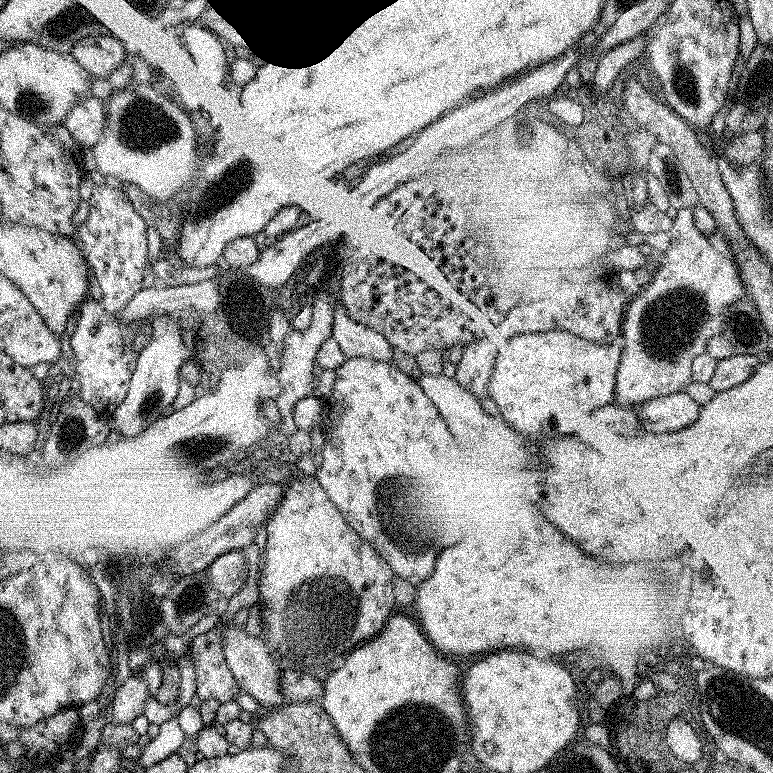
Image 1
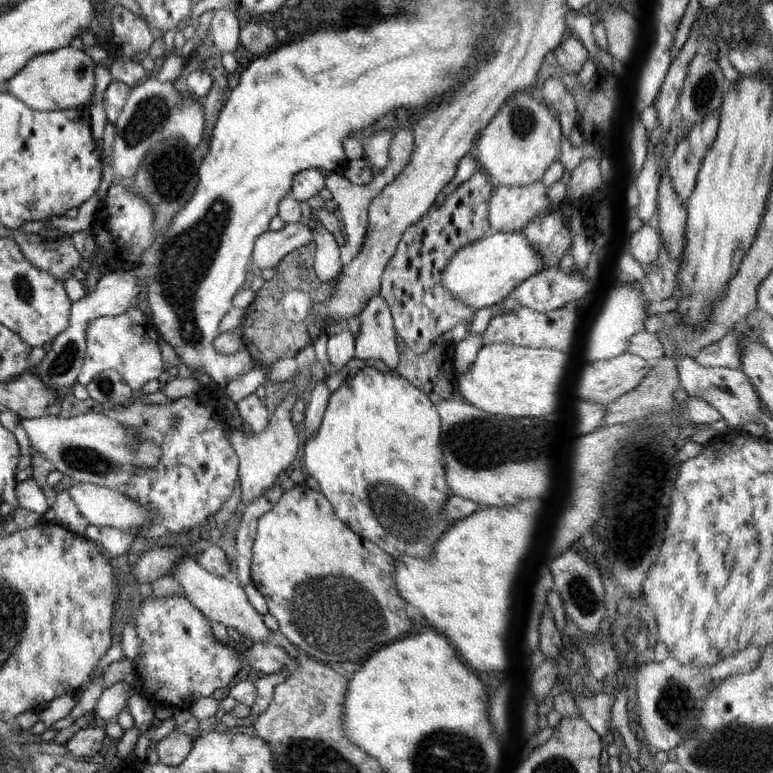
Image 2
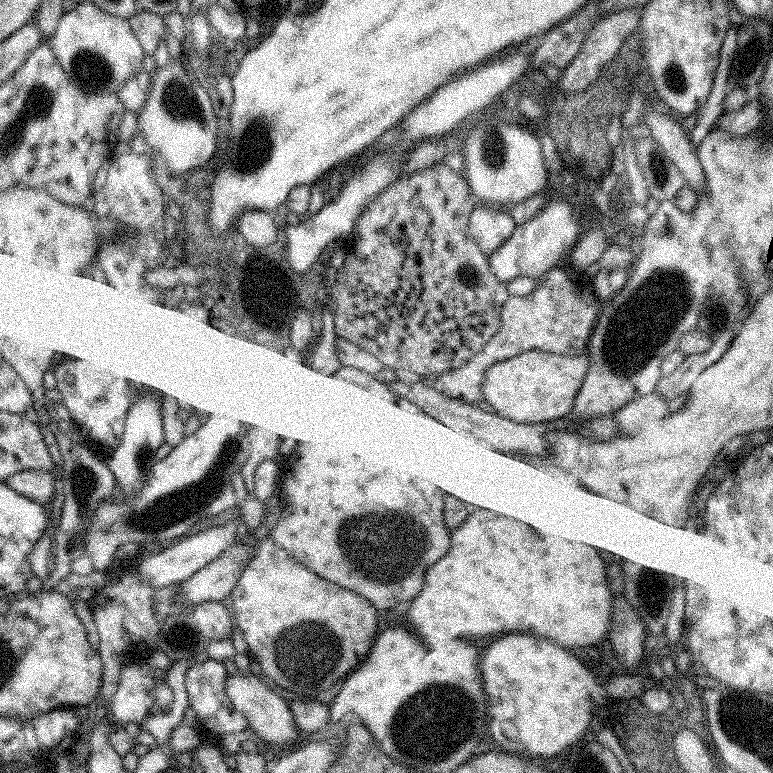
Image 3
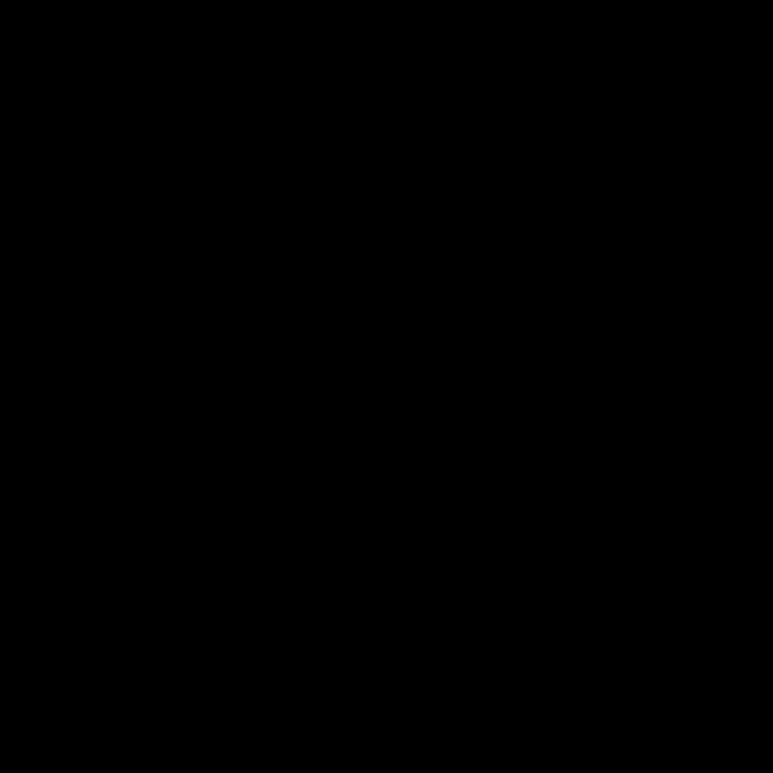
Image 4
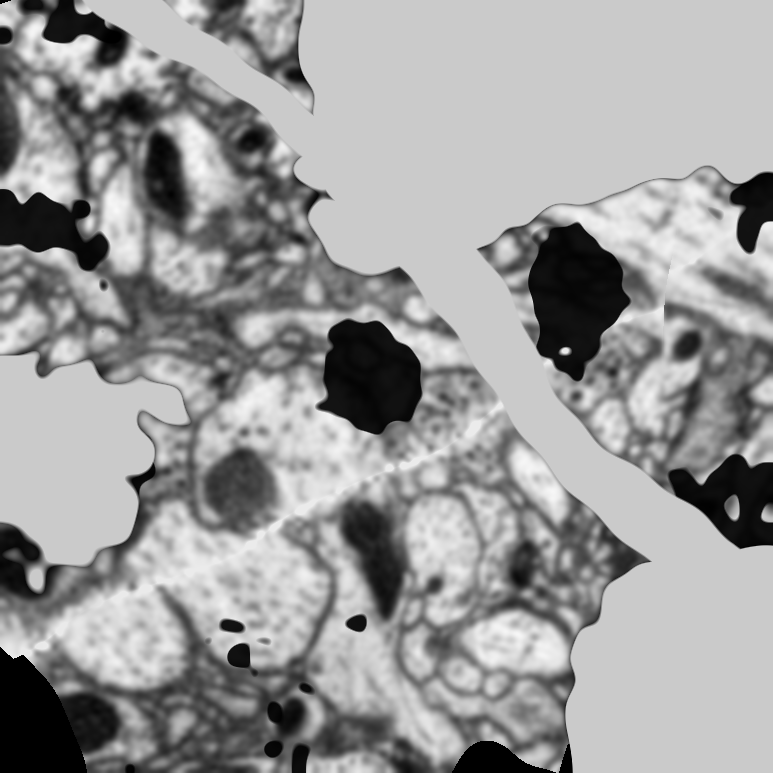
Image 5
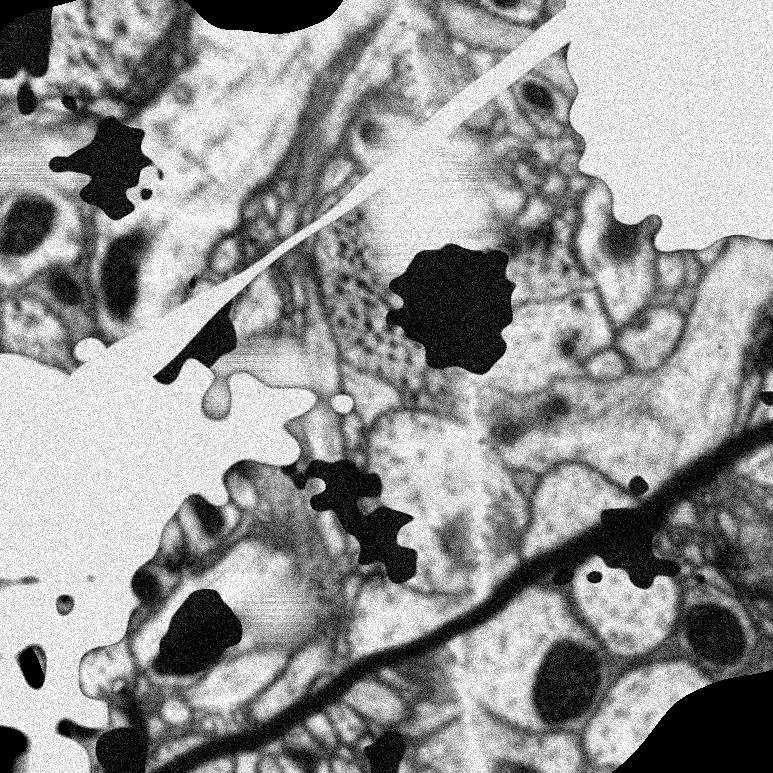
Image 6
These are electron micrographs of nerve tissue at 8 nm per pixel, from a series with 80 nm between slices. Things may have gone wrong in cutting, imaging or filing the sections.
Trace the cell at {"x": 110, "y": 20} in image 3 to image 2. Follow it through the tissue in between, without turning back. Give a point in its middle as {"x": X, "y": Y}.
{"x": 64, "y": 80}

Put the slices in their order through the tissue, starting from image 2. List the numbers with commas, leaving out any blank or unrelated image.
2, 5, 6, 1, 3

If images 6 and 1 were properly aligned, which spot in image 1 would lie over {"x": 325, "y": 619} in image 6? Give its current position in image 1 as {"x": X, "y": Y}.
{"x": 258, "y": 492}

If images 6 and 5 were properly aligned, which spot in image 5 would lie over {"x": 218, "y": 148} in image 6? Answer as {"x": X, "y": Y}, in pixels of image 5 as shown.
{"x": 662, "y": 249}

